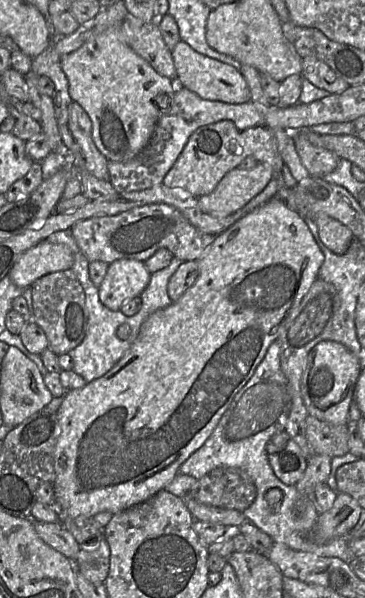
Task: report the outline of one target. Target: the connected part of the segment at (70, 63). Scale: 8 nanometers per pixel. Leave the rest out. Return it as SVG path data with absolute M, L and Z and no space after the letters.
M120 24L91 37L81 47L63 57L61 69L68 80L69 95L92 121L92 139L98 150L113 162L124 162L135 157L148 144L163 110L168 109L176 94L176 84L158 74L124 41Z

